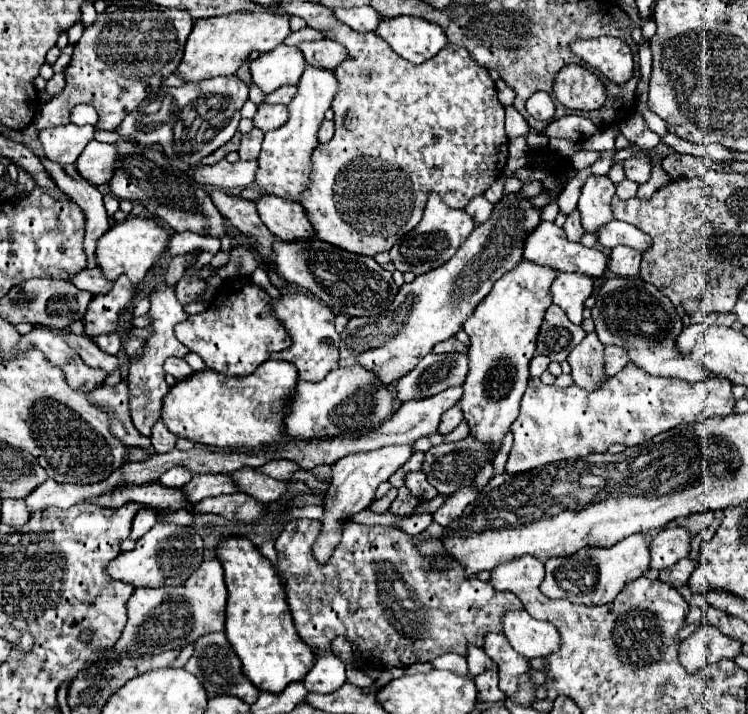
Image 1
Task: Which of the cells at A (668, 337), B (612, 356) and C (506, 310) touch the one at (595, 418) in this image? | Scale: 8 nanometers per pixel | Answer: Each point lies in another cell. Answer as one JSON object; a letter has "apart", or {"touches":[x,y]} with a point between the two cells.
{"A":{"touches":[669,377]},"B":{"touches":[618,371]},"C":{"touches":[519,403]}}

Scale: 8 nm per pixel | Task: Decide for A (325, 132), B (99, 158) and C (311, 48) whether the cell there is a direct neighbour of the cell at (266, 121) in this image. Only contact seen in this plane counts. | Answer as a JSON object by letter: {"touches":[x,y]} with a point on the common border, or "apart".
{"A":"apart","B":"apart","C":"apart"}

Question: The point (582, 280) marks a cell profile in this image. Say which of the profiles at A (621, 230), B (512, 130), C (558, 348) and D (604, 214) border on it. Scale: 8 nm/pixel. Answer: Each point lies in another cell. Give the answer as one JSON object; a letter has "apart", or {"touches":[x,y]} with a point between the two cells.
{"A":"apart","B":"apart","C":{"touches":[566,314]},"D":"apart"}

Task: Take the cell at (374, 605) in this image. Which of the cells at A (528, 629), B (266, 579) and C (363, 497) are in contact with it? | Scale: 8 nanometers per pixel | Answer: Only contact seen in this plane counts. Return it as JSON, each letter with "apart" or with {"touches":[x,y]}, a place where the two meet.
{"A":{"touches":[505,612]},"B":{"touches":[290,611]},"C":{"touches":[333,548]}}

